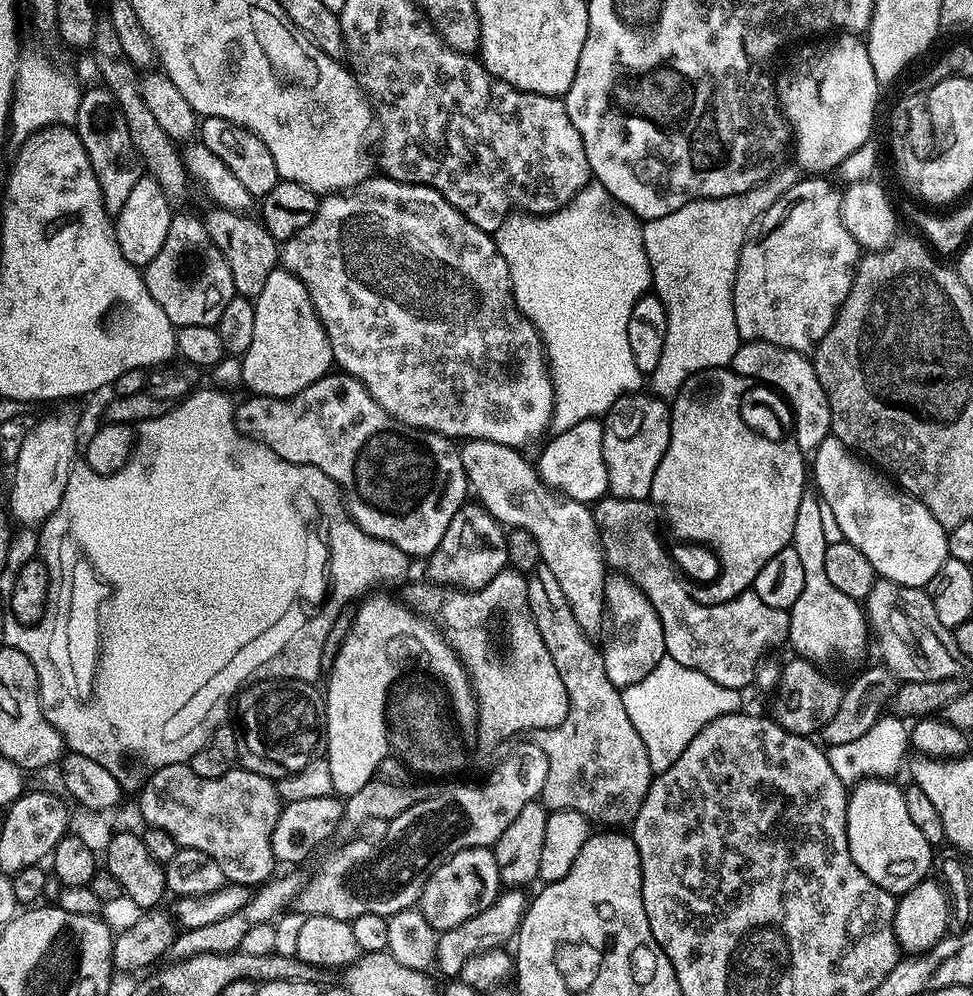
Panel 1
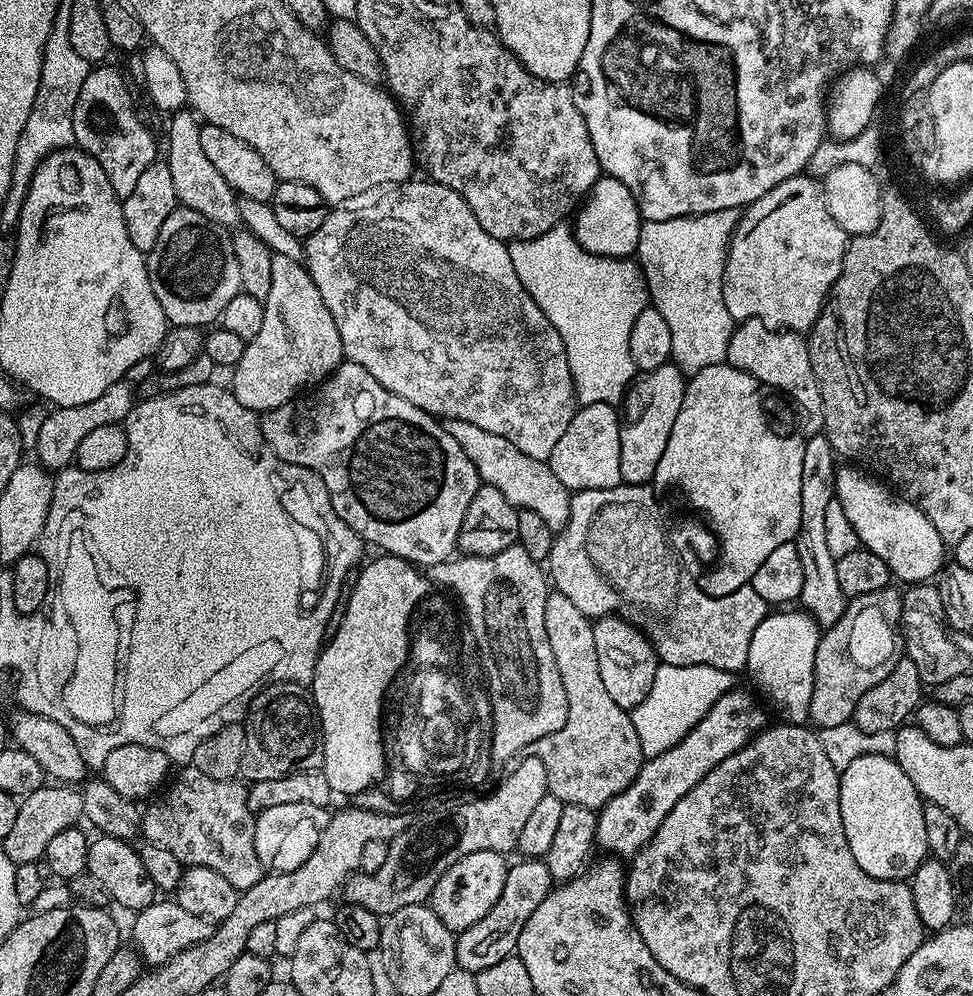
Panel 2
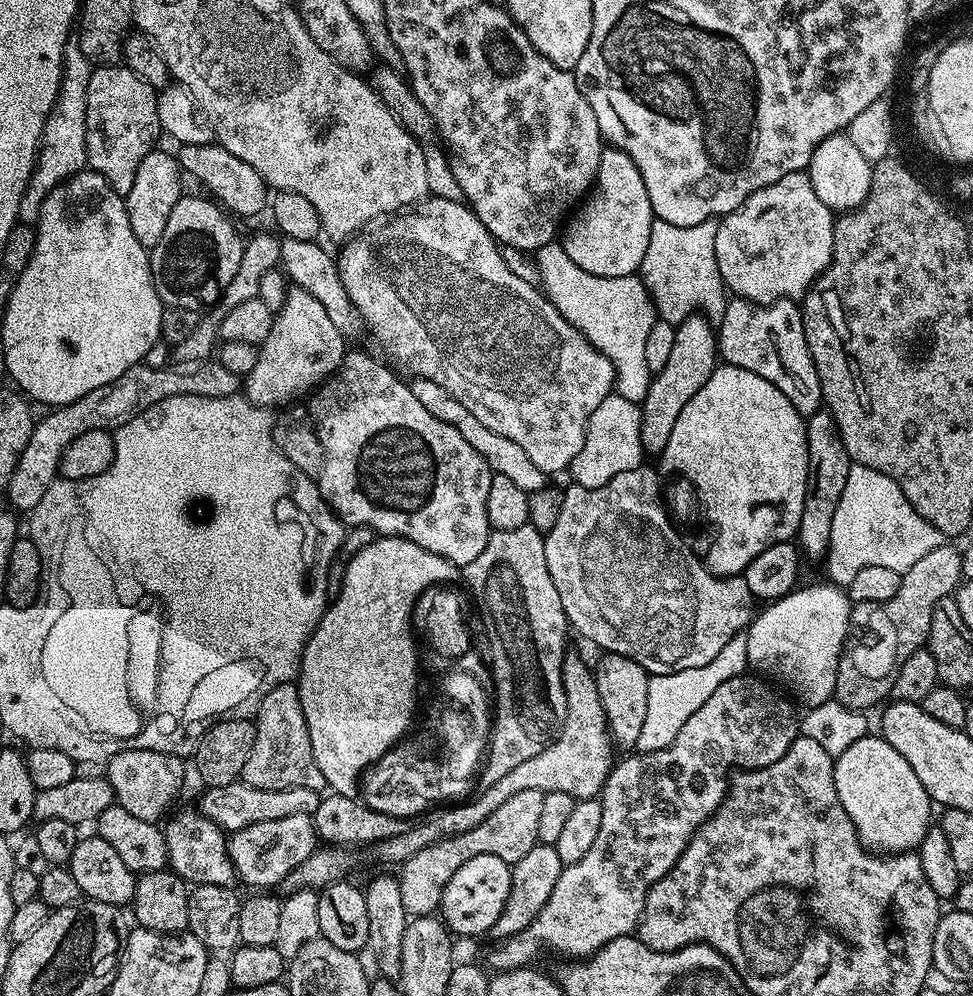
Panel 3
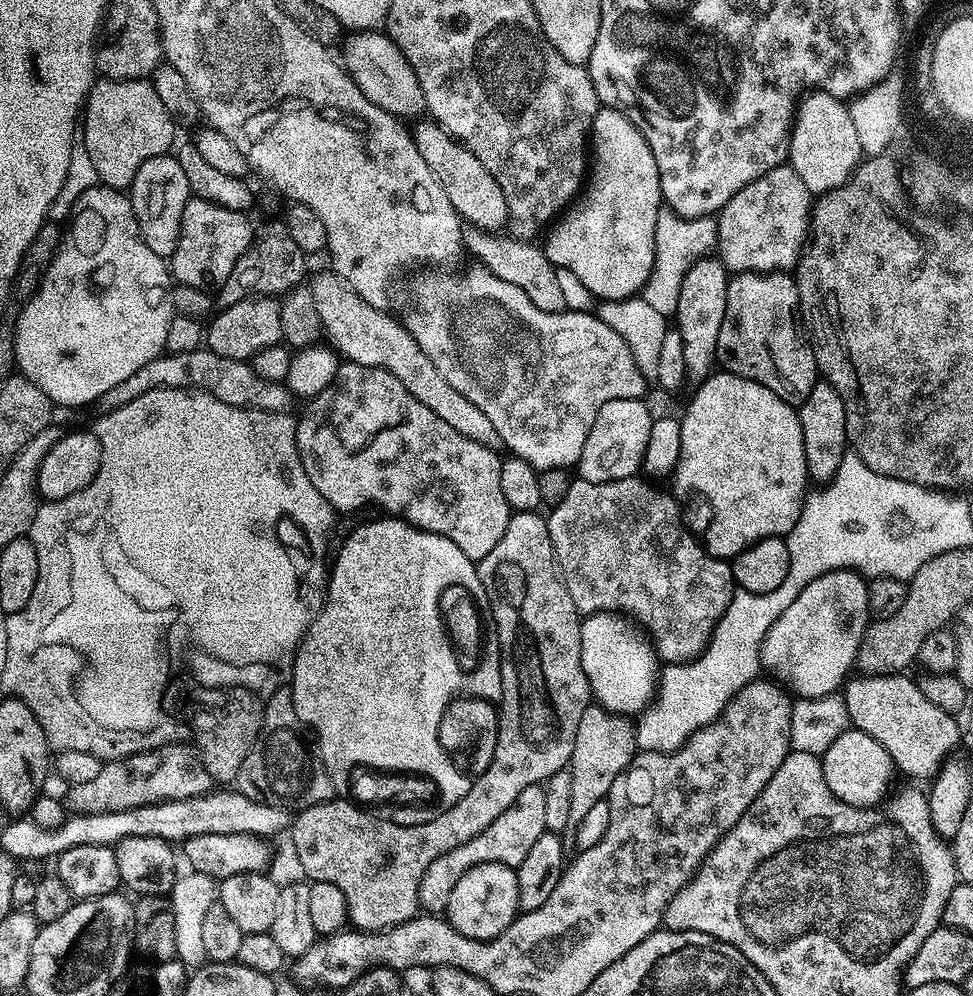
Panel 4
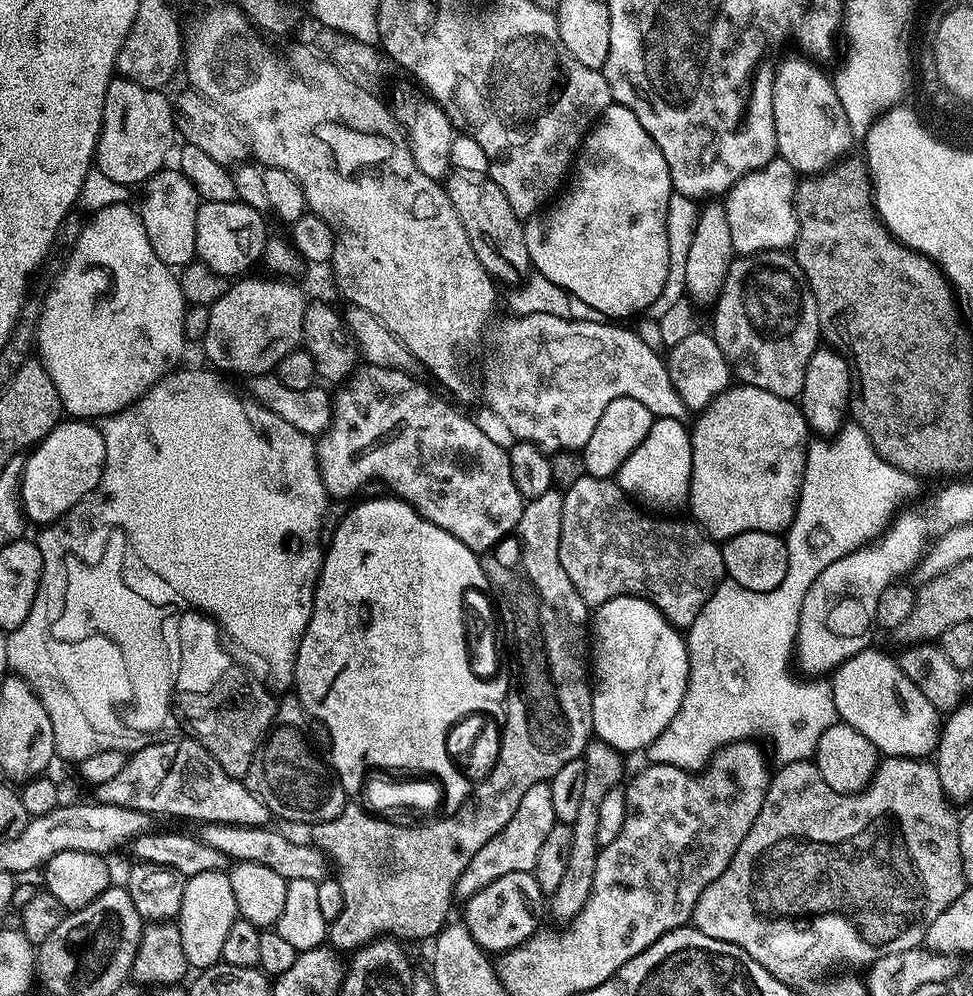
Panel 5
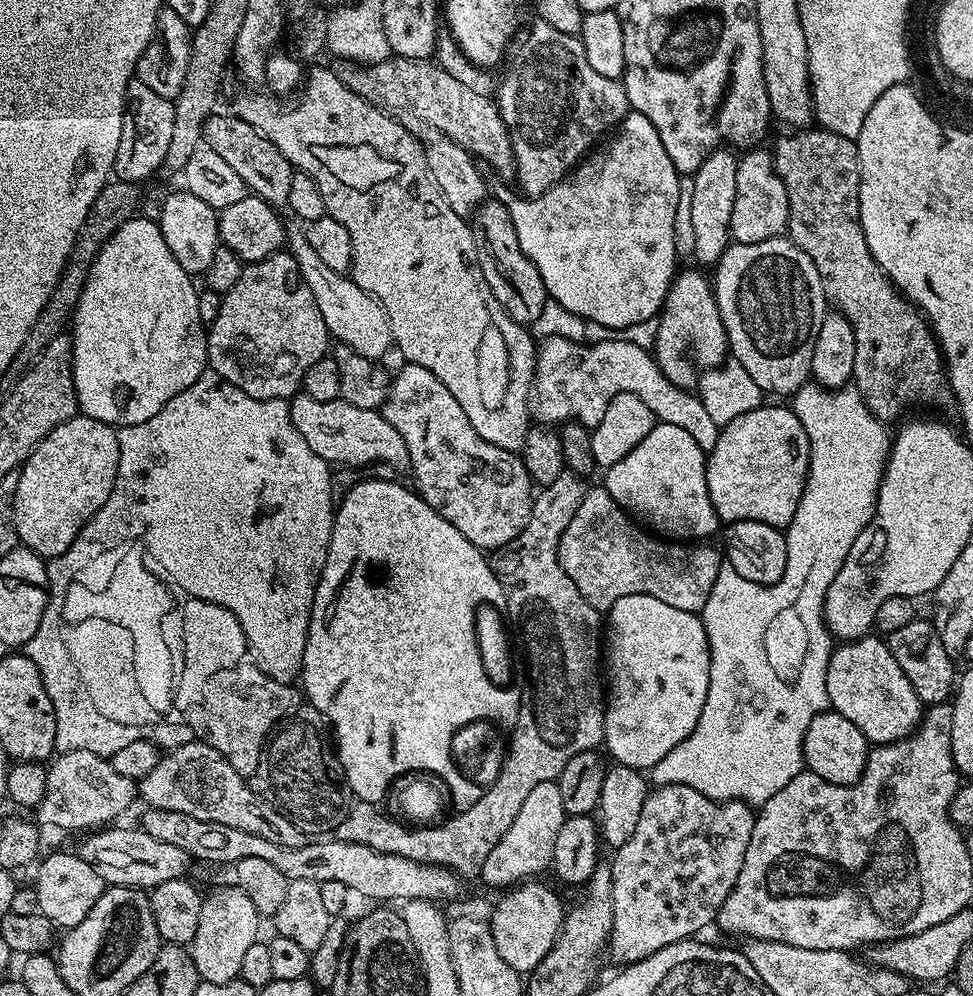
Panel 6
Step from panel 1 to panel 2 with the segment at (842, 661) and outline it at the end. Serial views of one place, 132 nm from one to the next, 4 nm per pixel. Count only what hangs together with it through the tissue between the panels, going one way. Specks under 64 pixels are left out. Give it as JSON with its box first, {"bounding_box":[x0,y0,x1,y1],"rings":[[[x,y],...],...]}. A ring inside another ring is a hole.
{"bounding_box":[795,434,846,629],"rings":[[[823,434],[810,436],[804,440],[804,453],[802,454],[802,522],[795,538],[798,558],[802,562],[802,594],[798,601],[799,607],[809,613],[813,620],[821,629],[828,628],[844,613],[846,599],[840,586],[836,571],[837,556],[830,554],[830,546],[826,546],[826,506],[834,498],[836,486],[836,469],[838,467],[838,457],[832,451],[830,442]]]}

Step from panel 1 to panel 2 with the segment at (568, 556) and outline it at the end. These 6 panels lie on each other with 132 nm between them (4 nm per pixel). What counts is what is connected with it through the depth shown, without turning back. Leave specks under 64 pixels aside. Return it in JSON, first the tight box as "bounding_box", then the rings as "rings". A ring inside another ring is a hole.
{"bounding_box":[446,420,572,530],"rings":[[[449,420],[446,427],[448,433],[462,446],[466,458],[474,462],[474,470],[478,470],[481,481],[506,494],[506,502],[510,502],[517,510],[534,510],[546,522],[546,526],[559,530],[566,526],[570,518],[570,502],[572,496],[558,478],[554,478],[554,470],[543,460],[530,458],[530,454],[522,454],[514,442],[506,442],[502,434],[490,434],[490,430],[482,430],[482,426],[474,426],[474,422]]]}

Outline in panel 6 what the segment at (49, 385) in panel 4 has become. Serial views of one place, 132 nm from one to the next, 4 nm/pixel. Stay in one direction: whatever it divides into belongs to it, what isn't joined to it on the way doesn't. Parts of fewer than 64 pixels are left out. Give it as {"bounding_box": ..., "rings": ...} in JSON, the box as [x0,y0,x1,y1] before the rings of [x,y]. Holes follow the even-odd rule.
{"bounding_box":[70,214,208,428],"rings":[[[137,214],[127,220],[98,250],[94,262],[88,271],[88,277],[84,283],[80,297],[76,302],[76,308],[72,311],[70,319],[70,335],[72,337],[72,373],[74,374],[74,386],[76,387],[76,407],[83,415],[90,418],[98,418],[98,422],[106,422],[113,426],[125,428],[134,426],[138,422],[146,422],[174,398],[174,394],[182,394],[186,386],[194,386],[198,378],[208,368],[208,334],[202,318],[198,318],[198,298],[200,292],[192,285],[193,277],[170,254],[170,246],[166,246],[166,238],[162,238],[162,230],[155,219],[147,220],[143,214]]]}

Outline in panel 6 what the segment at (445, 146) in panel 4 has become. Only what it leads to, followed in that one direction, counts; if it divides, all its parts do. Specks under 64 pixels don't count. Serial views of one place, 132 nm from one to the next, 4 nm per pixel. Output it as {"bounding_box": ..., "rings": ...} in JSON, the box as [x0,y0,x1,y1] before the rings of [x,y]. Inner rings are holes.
{"bounding_box":[470,199,548,326],"rings":[[[485,199],[470,220],[479,266],[482,267],[483,277],[500,307],[506,309],[516,323],[530,326],[543,312],[548,301],[545,283],[538,274],[538,268],[526,258],[518,243],[518,234],[514,231],[507,203],[499,204],[492,199]]]}

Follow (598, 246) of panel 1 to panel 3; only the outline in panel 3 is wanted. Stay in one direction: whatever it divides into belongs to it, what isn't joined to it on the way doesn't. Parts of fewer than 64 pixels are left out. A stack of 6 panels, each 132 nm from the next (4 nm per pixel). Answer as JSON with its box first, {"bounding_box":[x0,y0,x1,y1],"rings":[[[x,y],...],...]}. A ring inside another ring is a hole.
{"bounding_box":[534,243,658,404],"rings":[[[563,243],[542,246],[534,254],[539,283],[548,301],[585,338],[610,360],[616,371],[615,395],[640,404],[650,390],[653,372],[646,366],[646,337],[658,319],[644,281],[639,275],[602,278],[570,262]]]}

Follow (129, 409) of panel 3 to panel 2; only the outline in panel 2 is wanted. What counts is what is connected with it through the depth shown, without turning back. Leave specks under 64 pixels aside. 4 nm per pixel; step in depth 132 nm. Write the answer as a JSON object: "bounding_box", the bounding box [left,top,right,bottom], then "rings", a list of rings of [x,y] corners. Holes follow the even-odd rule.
{"bounding_box":[34,379,134,470],"rings":[[[122,379],[114,386],[106,386],[106,391],[98,398],[93,398],[90,402],[82,402],[82,406],[66,406],[65,408],[53,407],[47,413],[42,428],[38,431],[38,436],[34,441],[36,447],[35,459],[39,467],[45,470],[59,470],[69,467],[76,459],[78,442],[86,438],[86,434],[91,434],[97,426],[107,424],[120,424],[124,422],[130,414],[134,405],[133,385],[127,379]]]}

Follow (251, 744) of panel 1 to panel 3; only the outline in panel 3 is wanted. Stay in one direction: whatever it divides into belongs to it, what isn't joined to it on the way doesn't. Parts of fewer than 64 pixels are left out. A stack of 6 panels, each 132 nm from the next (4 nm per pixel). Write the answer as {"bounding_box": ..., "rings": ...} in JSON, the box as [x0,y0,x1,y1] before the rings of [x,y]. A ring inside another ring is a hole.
{"bounding_box":[240,683,328,793],"rings":[[[295,683],[279,684],[264,695],[254,717],[256,733],[254,747],[250,749],[250,758],[246,758],[246,766],[242,766],[240,780],[250,786],[258,786],[258,790],[314,790],[323,793],[328,788],[326,778],[322,778],[322,770],[318,770],[318,762],[314,762],[314,746],[310,746],[310,730],[306,726],[306,718],[302,714],[300,689]]]}

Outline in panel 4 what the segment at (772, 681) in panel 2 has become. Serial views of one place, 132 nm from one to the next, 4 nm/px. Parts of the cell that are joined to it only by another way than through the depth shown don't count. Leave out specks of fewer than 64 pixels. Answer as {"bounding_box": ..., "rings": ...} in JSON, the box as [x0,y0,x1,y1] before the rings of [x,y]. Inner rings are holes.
{"bounding_box":[760,570,870,700],"rings":[[[847,570],[827,572],[810,582],[806,590],[802,590],[802,594],[798,594],[798,598],[794,598],[794,602],[790,602],[790,606],[786,606],[786,610],[782,610],[780,617],[770,626],[760,644],[761,669],[765,673],[773,672],[768,674],[775,677],[785,689],[805,700],[821,700],[824,696],[833,695],[849,679],[848,671],[853,671],[864,631],[870,623],[868,585],[869,581],[859,572]]]}

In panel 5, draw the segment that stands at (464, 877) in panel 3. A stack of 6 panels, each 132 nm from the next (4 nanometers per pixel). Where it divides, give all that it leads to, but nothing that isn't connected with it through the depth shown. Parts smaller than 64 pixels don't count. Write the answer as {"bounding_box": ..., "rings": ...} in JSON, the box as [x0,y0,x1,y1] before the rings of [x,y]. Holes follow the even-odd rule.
{"bounding_box":[462,872,546,954],"rings":[[[531,872],[506,874],[490,882],[463,905],[462,922],[470,930],[474,942],[489,954],[508,952],[526,942],[541,927],[540,915],[546,912],[546,894]]]}

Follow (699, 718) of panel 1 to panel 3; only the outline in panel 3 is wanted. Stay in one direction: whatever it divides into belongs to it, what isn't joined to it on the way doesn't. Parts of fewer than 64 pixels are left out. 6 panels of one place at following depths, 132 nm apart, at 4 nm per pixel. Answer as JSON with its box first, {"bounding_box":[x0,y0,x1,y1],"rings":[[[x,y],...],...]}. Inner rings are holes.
{"bounding_box":[635,635,747,753],"rings":[[[738,635],[730,642],[726,642],[726,646],[722,646],[722,654],[718,654],[718,658],[706,662],[706,666],[671,672],[665,676],[652,676],[649,679],[646,694],[646,718],[642,721],[642,734],[638,734],[635,751],[637,753],[653,752],[670,746],[670,742],[674,742],[678,730],[682,730],[682,726],[686,726],[686,718],[690,718],[690,714],[694,714],[694,710],[702,710],[702,702],[706,702],[706,698],[710,698],[710,694],[714,694],[714,690],[718,690],[718,686],[722,686],[722,682],[735,676],[745,675],[747,668],[746,639],[743,635]]]}

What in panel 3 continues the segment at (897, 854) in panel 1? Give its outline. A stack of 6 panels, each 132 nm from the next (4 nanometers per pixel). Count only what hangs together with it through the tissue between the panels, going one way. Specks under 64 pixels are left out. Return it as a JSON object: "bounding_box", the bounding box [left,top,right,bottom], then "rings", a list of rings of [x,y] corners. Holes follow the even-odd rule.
{"bounding_box":[832,734,934,854],"rings":[[[869,734],[858,738],[854,746],[842,750],[840,756],[835,757],[832,765],[834,786],[838,790],[838,798],[842,802],[842,810],[850,814],[850,822],[854,822],[854,830],[860,835],[860,842],[865,848],[876,854],[895,854],[915,849],[922,842],[928,832],[934,805],[922,782],[918,782],[918,774],[910,770],[910,762],[890,746],[879,734]]]}

